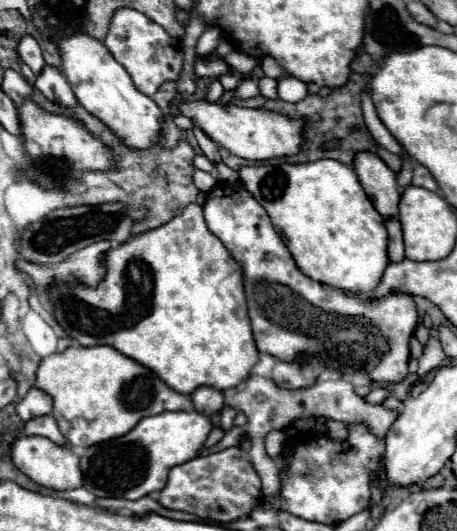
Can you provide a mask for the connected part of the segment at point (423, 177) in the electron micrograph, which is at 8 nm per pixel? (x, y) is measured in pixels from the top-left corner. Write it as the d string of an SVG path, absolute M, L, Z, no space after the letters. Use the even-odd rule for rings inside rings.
M418 165L418 167L414 169L412 185L416 185L416 187L424 187L424 189L428 189L428 191L436 191L436 189L438 189L434 177L428 173L428 169L426 169L424 165Z

